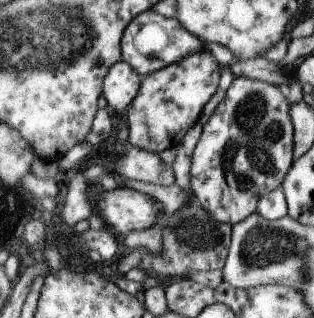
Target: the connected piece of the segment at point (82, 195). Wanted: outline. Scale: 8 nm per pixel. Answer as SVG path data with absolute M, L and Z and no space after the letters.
M82 170L73 174L73 178L67 185L67 196L65 196L65 205L58 210L58 221L63 222L65 226L74 228L81 220L88 219L92 213L89 194L90 184L83 176Z

